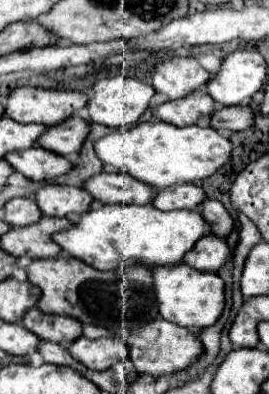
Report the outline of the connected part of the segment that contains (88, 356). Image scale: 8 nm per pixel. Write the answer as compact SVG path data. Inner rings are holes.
M79 337L69 345L69 353L75 361L83 363L87 369L105 371L113 367L113 363L129 359L127 345L123 341L115 341L113 337L87 339Z

